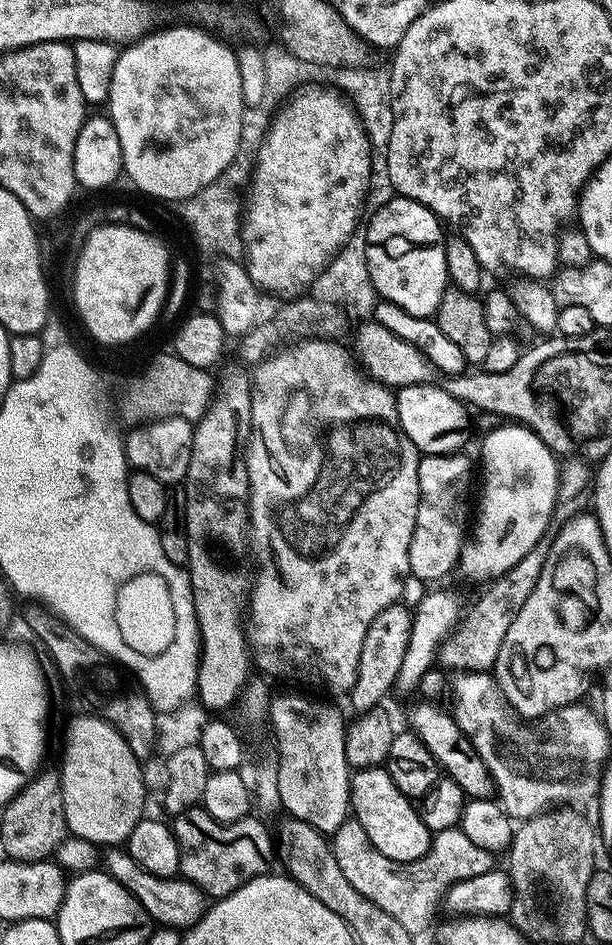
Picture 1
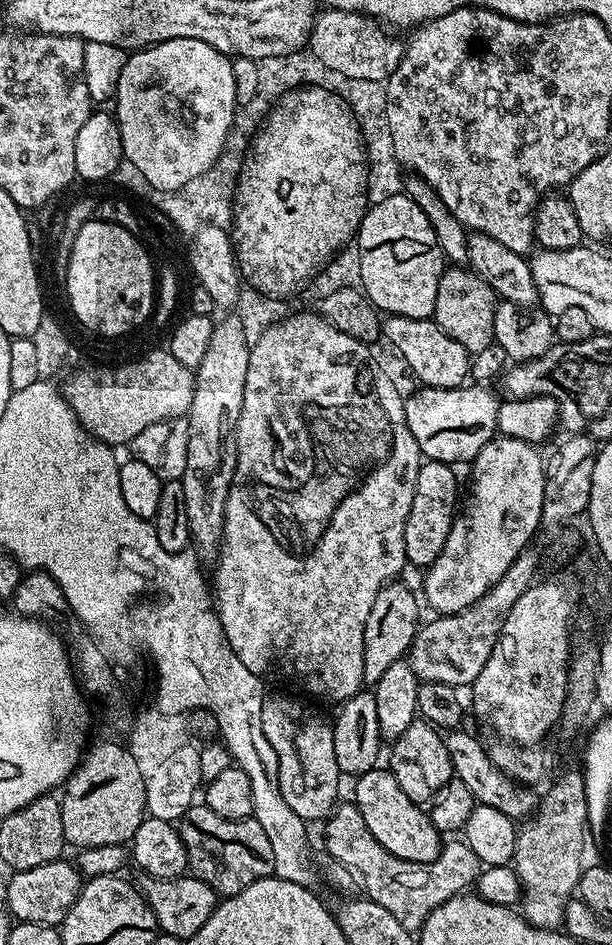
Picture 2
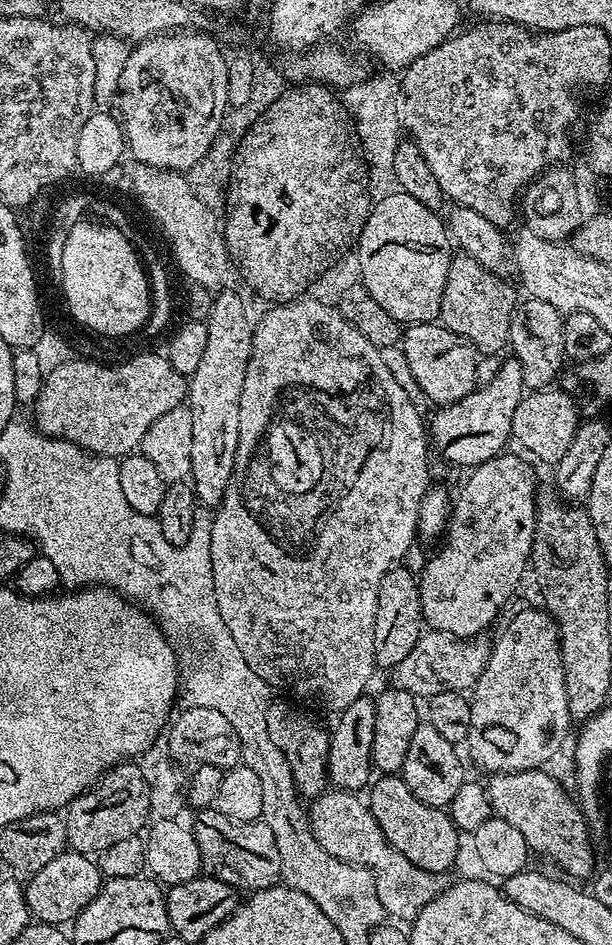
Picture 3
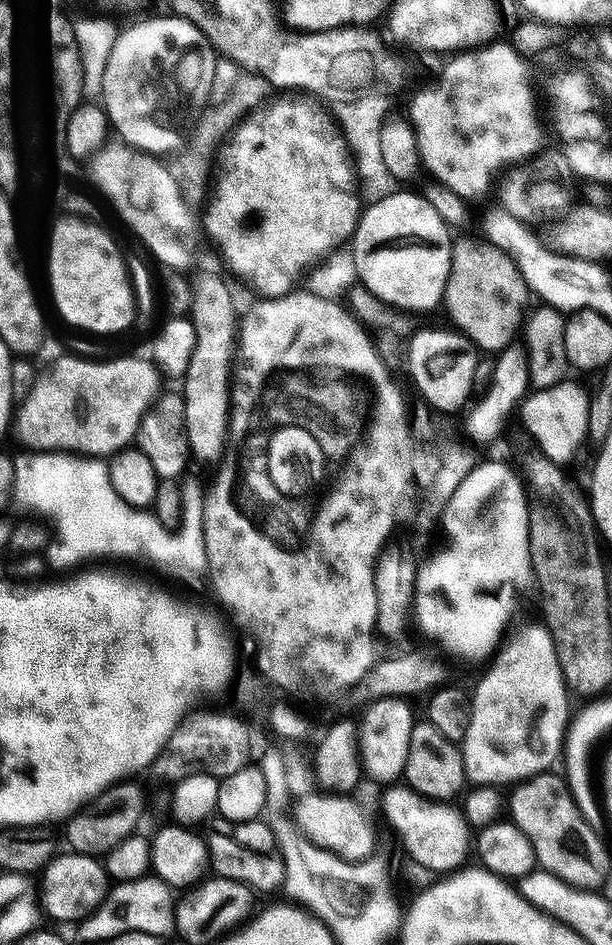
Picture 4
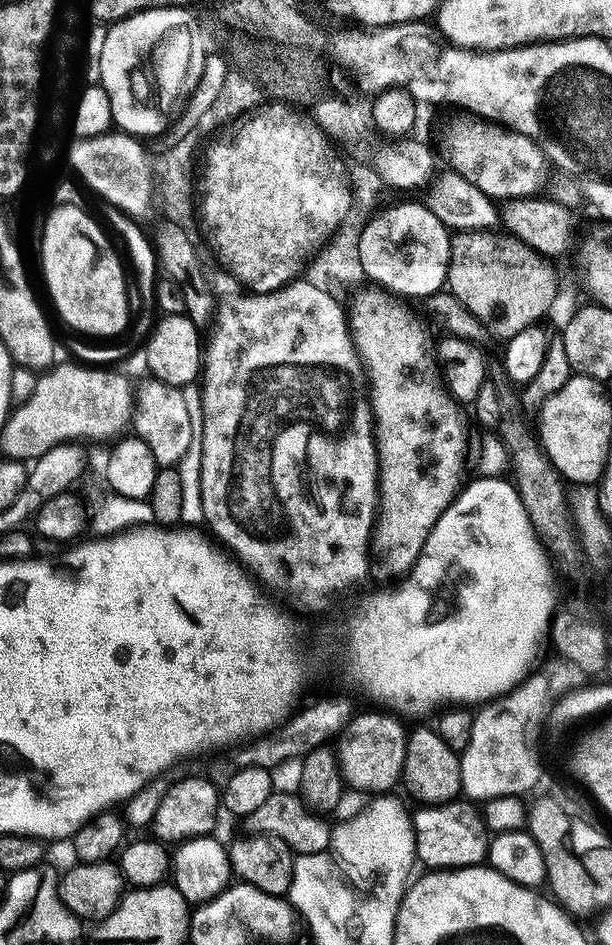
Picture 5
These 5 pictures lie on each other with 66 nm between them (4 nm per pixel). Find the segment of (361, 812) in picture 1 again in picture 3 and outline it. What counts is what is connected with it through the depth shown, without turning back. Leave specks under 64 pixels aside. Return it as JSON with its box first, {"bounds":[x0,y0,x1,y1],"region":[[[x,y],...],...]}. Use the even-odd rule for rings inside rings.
{"bounds":[366,774,462,873],"region":[[[384,774],[379,778],[381,780],[376,785],[371,785],[372,793],[366,796],[366,803],[389,844],[393,844],[410,863],[422,870],[447,873],[447,868],[460,852],[462,839],[451,815],[445,809],[431,808],[418,802],[399,775]]]}

